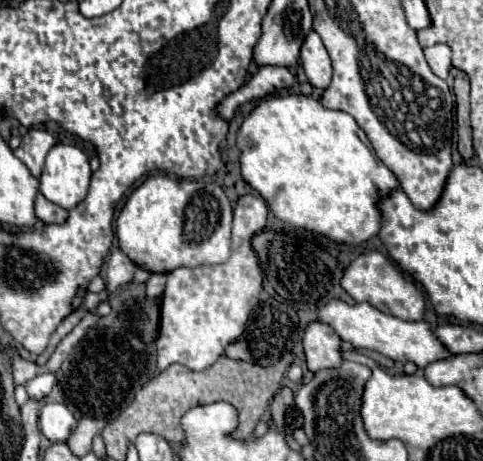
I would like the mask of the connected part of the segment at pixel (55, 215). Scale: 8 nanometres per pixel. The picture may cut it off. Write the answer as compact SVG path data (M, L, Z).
M42 193L36 195L36 201L34 201L34 213L40 221L44 223L64 223L66 217L68 217L68 211L50 203Z

